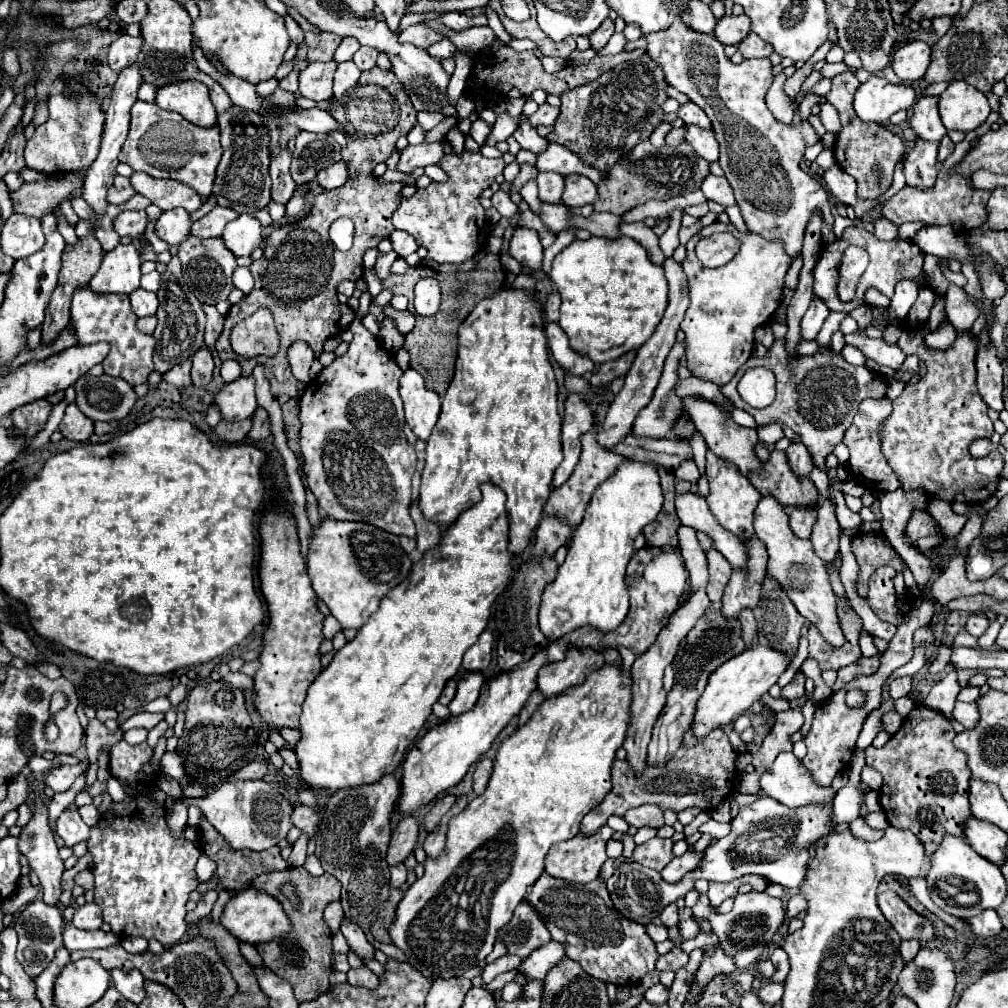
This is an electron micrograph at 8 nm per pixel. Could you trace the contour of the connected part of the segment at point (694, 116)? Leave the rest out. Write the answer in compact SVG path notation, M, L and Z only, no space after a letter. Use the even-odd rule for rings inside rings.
M687 101L685 105L679 107L677 117L683 119L685 125L699 125L703 129L711 129L711 121L707 119L707 115L695 103L691 103L691 101Z

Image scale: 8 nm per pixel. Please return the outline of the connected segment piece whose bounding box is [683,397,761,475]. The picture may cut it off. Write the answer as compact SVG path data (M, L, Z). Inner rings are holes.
M687 397L687 399L683 401L683 407L687 409L691 421L693 421L695 427L699 429L699 433L703 435L703 439L705 439L705 443L707 443L707 449L711 449L717 457L735 463L743 475L747 475L751 469L759 467L761 461L759 461L759 459L755 457L755 453L753 453L753 447L759 442L757 429L747 429L747 427L735 425L733 419L731 419L731 415L723 415L723 411L721 411L717 405L713 405L711 401L705 401L705 399Z

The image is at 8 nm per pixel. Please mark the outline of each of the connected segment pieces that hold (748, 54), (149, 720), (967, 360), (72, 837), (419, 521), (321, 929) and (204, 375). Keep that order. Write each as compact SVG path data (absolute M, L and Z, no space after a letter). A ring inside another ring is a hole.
M749 33L737 47L739 47L739 51L741 51L741 55L743 55L745 59L751 59L751 57L769 57L769 55L773 53L771 45L765 43L765 41L763 41L759 35L755 35L755 33Z
M137 713L133 715L131 719L127 719L127 723L123 723L119 729L121 731L127 731L127 729L133 729L133 727L147 727L147 729L153 729L161 719L165 717L165 713Z
M951 285L945 295L945 313L947 313L947 319L957 331L957 339L949 349L943 349L943 351L929 349L925 345L922 335L911 331L903 331L899 341L897 341L899 349L903 349L905 355L917 355L921 361L925 361L927 375L923 375L917 383L907 383L903 393L893 401L893 413L887 417L883 431L881 431L883 453L889 461L889 465L899 475L905 491L923 489L929 497L939 497L947 503L955 503L955 501L959 501L959 503L983 503L997 489L999 473L1003 469L1003 459L997 451L993 451L993 453L989 453L981 459L975 459L969 453L969 445L975 439L991 437L991 433L993 433L993 423L987 415L989 407L979 397L977 385L975 385L977 345L975 345L973 337L969 337L969 329L979 317L979 307L973 301L969 301L969 297L965 295L965 291L961 287ZM921 393L923 393L923 397L915 405L915 395L921 395Z
M65 809L65 813L57 819L57 835L65 843L79 843L89 837L89 827L81 821L81 815L77 811Z
M413 501L413 505L411 505L411 517L413 517L415 525L417 525L417 549L421 553L425 553L427 549L431 549L431 547L435 547L439 543L441 529L439 529L439 525L435 525L433 521L427 521L423 517L417 501Z
M291 867L287 871L279 871L279 873L265 873L255 877L253 887L259 891L265 891L267 895L279 899L279 903L283 905L283 911L287 913L289 921L291 921L291 931L287 935L287 939L277 937L265 943L255 945L263 963L281 979L289 981L293 985L295 997L297 1001L311 1001L315 997L319 997L321 993L325 993L329 989L329 975L331 975L331 929L325 925L323 921L323 911L327 907L327 903L331 903L333 899L339 899L341 895L341 885L333 875L321 875L321 877L313 877L305 867ZM285 881L293 881L297 887L301 887L301 909L293 909L287 901L287 897L279 891L279 885Z
M203 347L193 355L193 369L191 369L193 385L205 387L207 383L211 383L211 373L213 373L213 355L207 347Z

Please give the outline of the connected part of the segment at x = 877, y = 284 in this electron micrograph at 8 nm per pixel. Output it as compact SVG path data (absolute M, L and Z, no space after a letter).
M851 225L851 227L847 227L847 229L841 233L839 241L835 241L835 247L841 247L843 251L845 251L849 245L863 247L863 249L869 253L869 267L867 267L867 271L863 273L863 277L861 277L861 281L859 281L859 285L857 285L857 295L855 295L855 299L851 301L853 307L859 307L859 305L865 303L865 291L867 291L869 287L877 289L879 293L883 293L883 295L887 295L887 297L893 297L893 289L895 289L895 285L897 285L897 279L913 279L913 277L917 277L917 275L923 271L923 265L921 265L921 261L919 261L919 249L917 249L911 241L899 241L899 239L895 239L895 241L881 241L881 239L877 239L875 235L871 235L869 231L865 231L863 227Z

